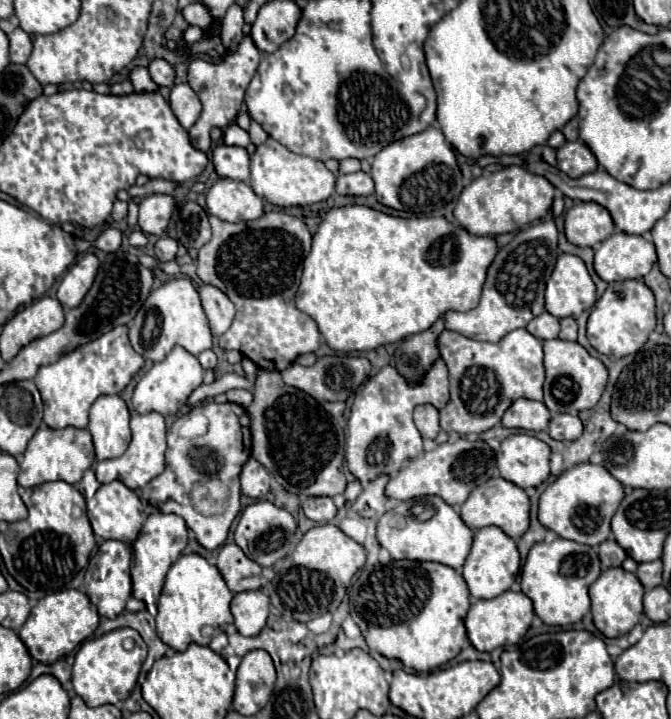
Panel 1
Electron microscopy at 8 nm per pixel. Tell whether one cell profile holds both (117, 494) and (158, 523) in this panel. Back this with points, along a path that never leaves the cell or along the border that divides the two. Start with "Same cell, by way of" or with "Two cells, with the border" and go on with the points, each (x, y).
Two cells, with the border (131, 544), (137, 539), (137, 536), (139, 536), (141, 528), (143, 527), (145, 521), (145, 517)

